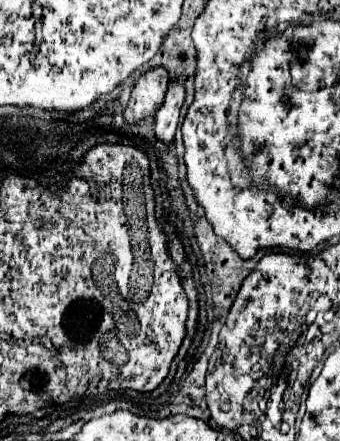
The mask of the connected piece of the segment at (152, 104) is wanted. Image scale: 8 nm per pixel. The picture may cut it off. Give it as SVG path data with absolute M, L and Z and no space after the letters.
M152 67L138 77L132 87L130 103L124 109L124 117L128 123L140 123L144 119L154 119L156 109L164 101L164 93L168 87L168 71L164 67Z

